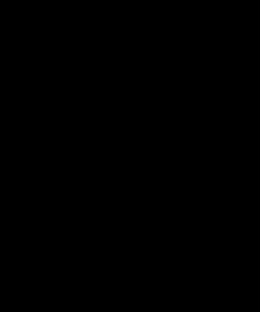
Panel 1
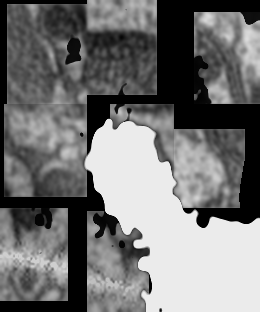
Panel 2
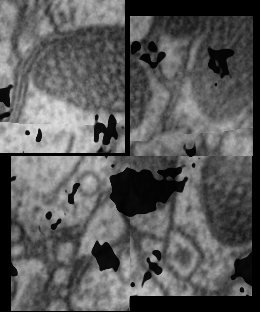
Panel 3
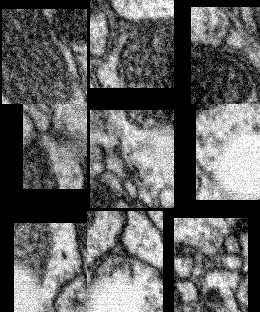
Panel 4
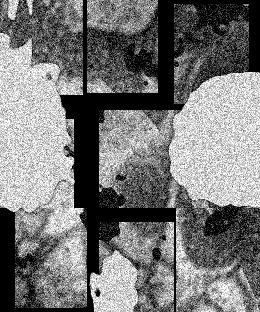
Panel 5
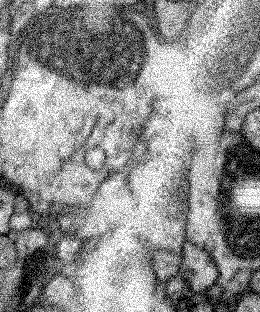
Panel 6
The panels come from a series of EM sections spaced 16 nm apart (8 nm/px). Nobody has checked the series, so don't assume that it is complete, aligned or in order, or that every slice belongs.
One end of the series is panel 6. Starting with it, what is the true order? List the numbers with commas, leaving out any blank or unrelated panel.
6, 5, 4, 3, 2

